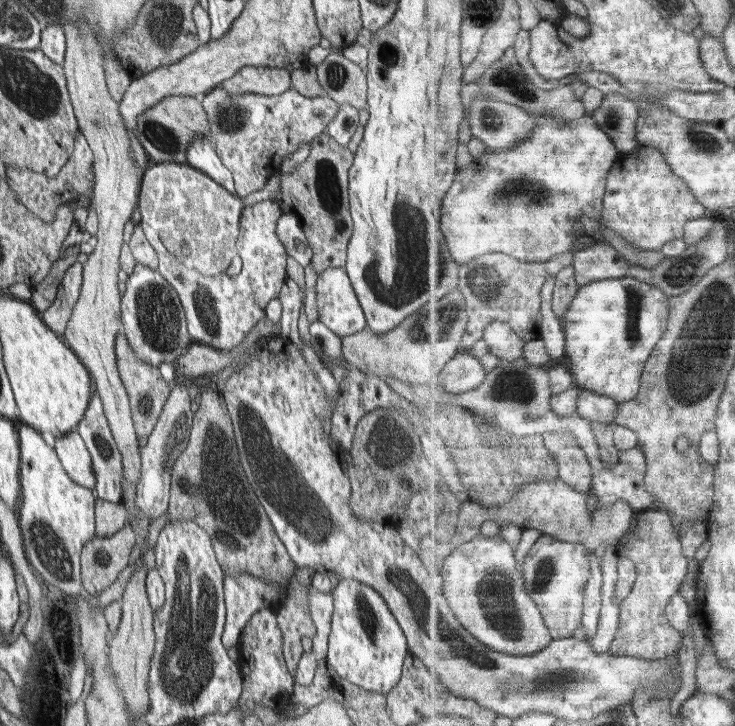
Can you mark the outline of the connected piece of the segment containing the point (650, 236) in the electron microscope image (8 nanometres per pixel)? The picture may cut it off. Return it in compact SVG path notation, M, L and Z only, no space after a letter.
M644 144L632 154L622 154L617 160L609 178L605 204L605 224L642 250L662 251L666 244L687 237L686 226L690 221L713 215L711 209L702 204L700 198L694 193L690 183L675 171L666 153L658 147Z

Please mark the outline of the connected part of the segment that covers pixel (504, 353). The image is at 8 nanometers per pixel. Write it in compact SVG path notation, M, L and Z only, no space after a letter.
M503 320L492 322L484 337L489 342L492 352L504 360L518 360L526 354L526 340Z

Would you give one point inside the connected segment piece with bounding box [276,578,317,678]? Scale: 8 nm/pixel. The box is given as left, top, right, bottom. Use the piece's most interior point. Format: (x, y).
(294, 619)

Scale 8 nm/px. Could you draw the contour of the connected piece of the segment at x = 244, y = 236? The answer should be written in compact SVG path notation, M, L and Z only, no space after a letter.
M271 200L242 208L236 243L242 268L236 276L206 276L197 269L181 264L160 244L160 240L156 238L158 234L146 222L140 222L140 228L155 248L157 271L178 293L185 312L187 330L194 342L210 345L219 351L230 351L265 317L266 305L277 298L287 277L285 246L276 234L276 225L282 216L283 212L277 202Z

